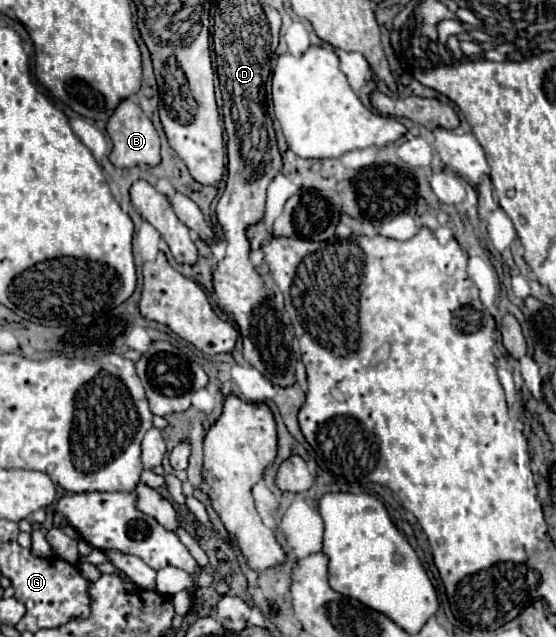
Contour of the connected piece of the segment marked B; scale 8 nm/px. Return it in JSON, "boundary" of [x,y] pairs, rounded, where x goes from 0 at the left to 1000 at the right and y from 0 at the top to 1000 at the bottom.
{"boundary":[[[227,155],[212,165],[212,174],[194,190],[194,212],[205,224],[205,234],[198,240],[198,253],[209,262],[245,262],[245,259],[284,259],[288,256],[288,215],[277,203],[273,190],[259,181],[248,162]]]}

